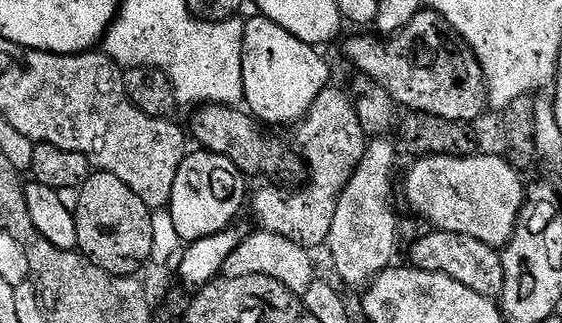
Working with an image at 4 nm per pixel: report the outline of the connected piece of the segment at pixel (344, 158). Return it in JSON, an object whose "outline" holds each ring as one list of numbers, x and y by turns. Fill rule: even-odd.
{"outline":[[328,87,316,95,312,107,297,126,298,134,292,137,308,170,308,180,298,187,303,189,289,193,286,190,289,188,266,183,263,189,255,193,253,190,248,201,249,208,254,208,257,228,261,232,284,235,284,239,290,239,292,243,311,251,317,250,317,245,325,246,329,242,332,219,336,219,338,196,352,179,360,159,364,159,368,144,368,134,364,127,360,127,360,115,356,115,349,92,345,88,334,88]]}

